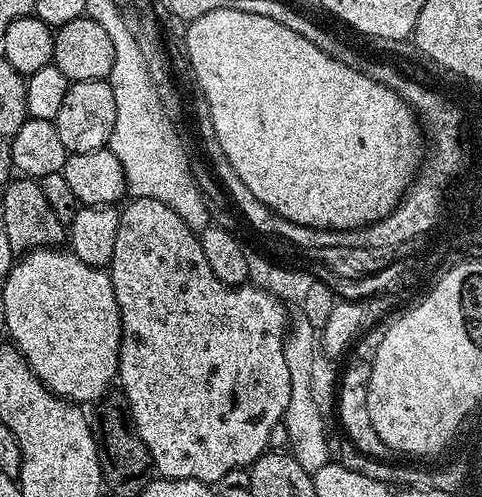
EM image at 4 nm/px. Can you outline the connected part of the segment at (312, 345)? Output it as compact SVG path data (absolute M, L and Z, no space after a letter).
M304 317L290 327L284 342L284 356L291 372L292 394L283 419L288 434L288 449L301 468L309 473L318 471L331 460L331 444L327 440L324 413L311 395L311 373L317 361L317 334Z

